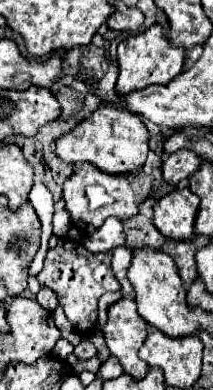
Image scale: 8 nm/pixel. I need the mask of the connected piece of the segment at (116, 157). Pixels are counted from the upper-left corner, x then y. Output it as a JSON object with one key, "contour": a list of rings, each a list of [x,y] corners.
{"contour":[[[107,105],[107,107],[99,107],[97,111],[93,111],[71,133],[59,137],[55,151],[67,163],[87,161],[111,175],[137,173],[147,161],[149,133],[143,121],[139,121],[139,115],[123,107],[117,107],[117,105],[111,105],[111,107]]]}

